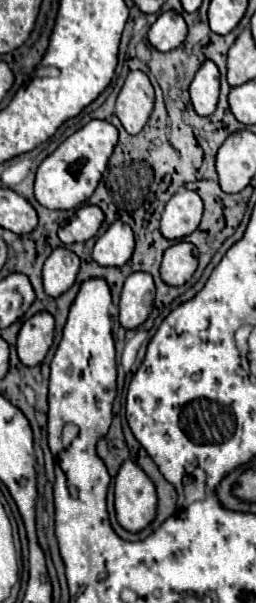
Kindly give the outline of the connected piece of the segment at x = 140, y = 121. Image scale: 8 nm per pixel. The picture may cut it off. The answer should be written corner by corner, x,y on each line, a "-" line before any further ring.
140,70
128,74
118,98
114,114
120,118
128,134
138,134
148,122
154,108
154,88

